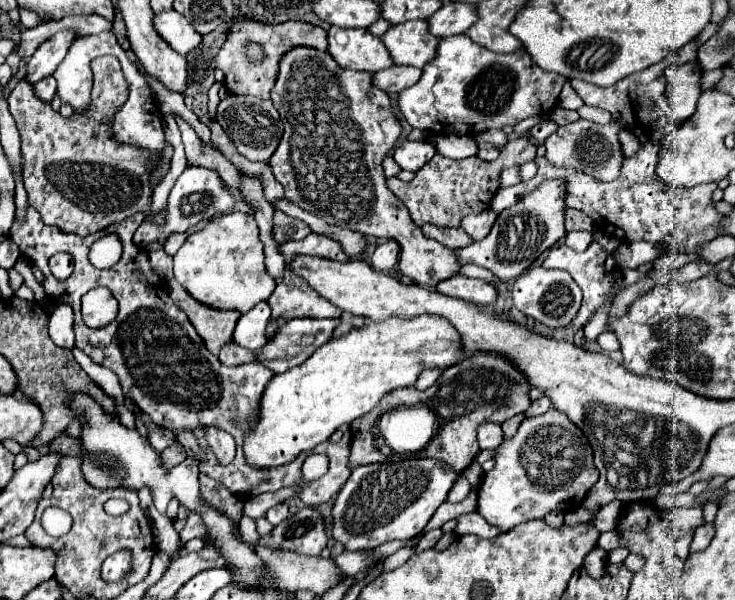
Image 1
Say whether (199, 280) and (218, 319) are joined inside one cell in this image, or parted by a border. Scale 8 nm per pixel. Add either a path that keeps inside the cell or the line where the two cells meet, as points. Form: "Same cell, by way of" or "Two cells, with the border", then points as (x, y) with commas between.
Two cells, with the border (174, 280), (177, 280), (197, 301), (200, 301), (200, 304), (209, 305), (209, 307), (215, 309), (236, 309), (236, 312), (241, 312), (242, 314)

